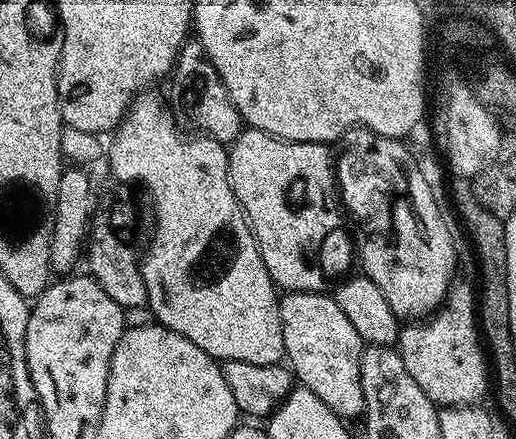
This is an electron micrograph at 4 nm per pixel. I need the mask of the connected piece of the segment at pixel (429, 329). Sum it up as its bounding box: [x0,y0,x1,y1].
[398,282,490,408]

